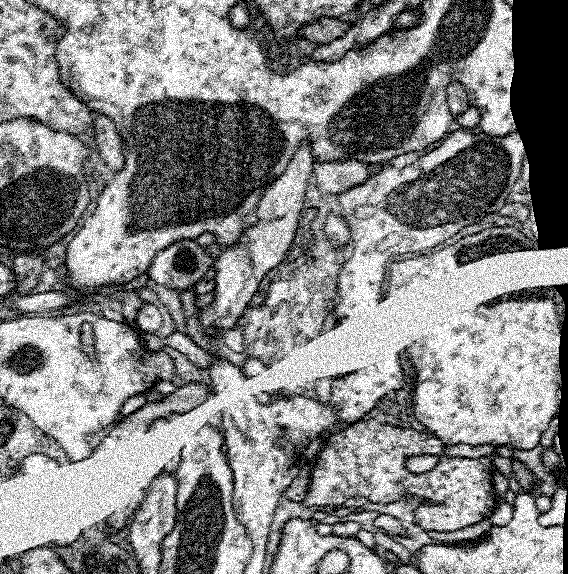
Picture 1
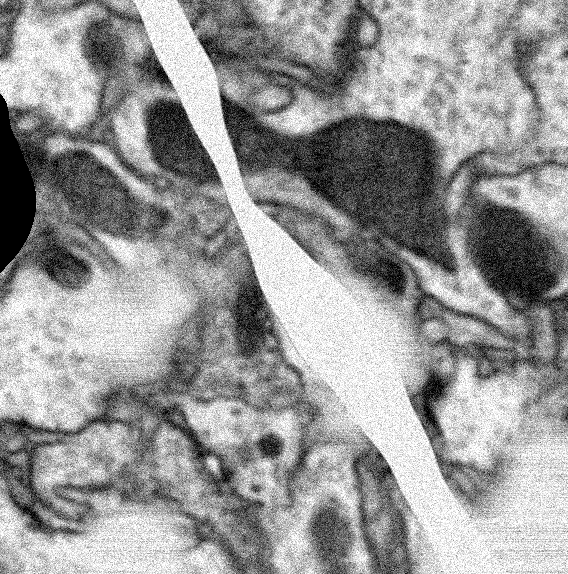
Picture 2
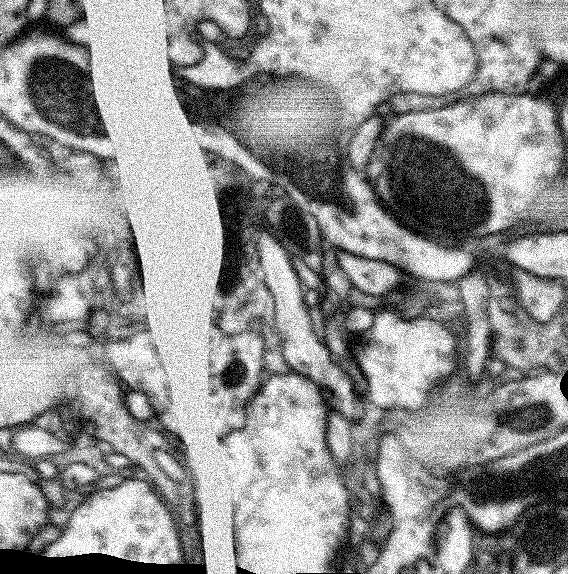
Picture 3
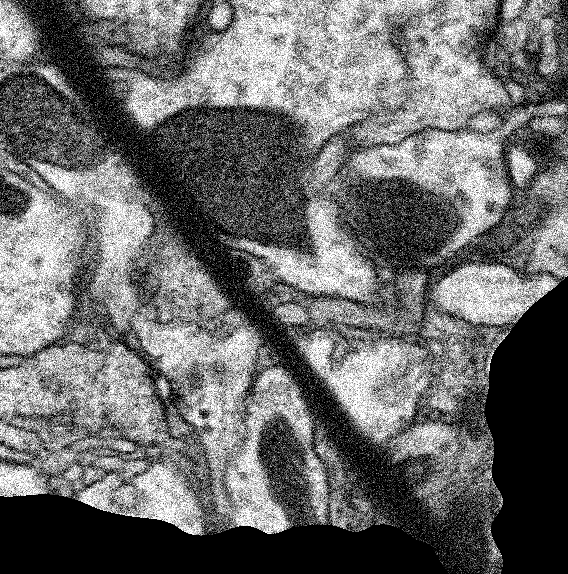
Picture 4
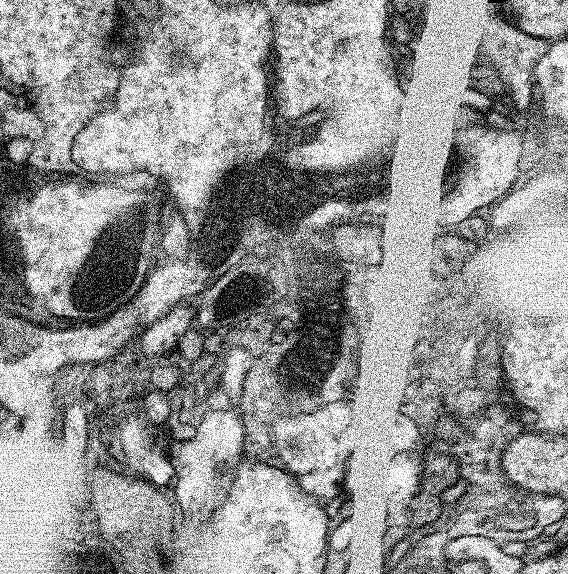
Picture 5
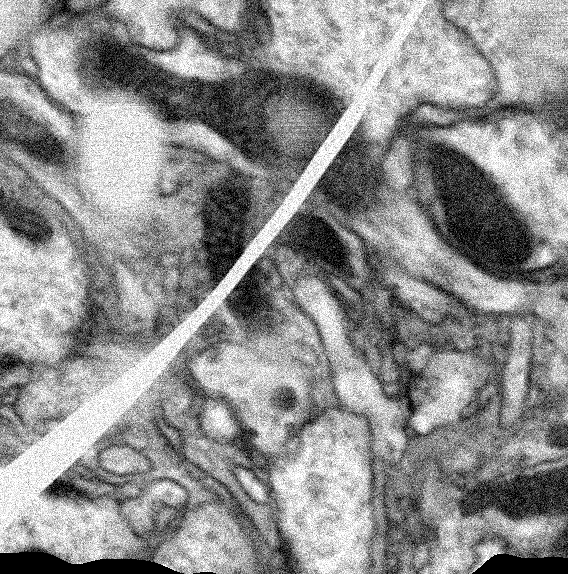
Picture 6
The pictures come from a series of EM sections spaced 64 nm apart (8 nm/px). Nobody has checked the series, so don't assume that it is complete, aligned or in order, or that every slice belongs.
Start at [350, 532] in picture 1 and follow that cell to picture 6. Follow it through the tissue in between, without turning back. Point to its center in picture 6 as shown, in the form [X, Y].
[142, 513]

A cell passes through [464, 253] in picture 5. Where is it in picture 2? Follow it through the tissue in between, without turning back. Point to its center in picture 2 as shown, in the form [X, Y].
[210, 215]

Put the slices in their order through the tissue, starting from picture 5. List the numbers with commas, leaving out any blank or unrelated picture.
5, 6, 3, 2, 4, 1

